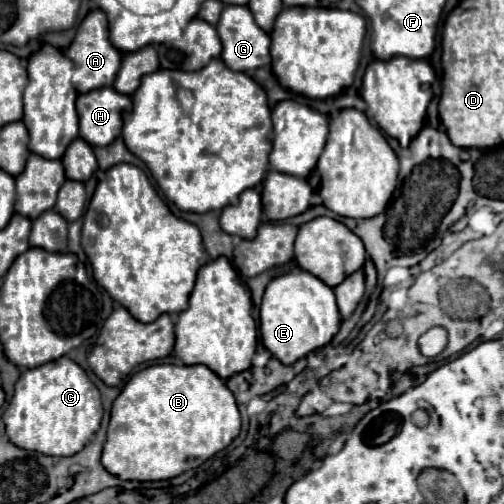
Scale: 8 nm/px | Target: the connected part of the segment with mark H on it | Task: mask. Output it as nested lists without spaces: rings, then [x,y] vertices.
[[[113,87],[79,95],[79,137],[93,147],[107,147],[121,135],[125,111],[131,111],[131,97],[113,91]]]

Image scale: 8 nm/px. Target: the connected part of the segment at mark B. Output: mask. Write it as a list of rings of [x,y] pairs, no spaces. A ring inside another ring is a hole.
[[[151,365],[129,379],[113,401],[103,467],[123,481],[163,481],[203,465],[241,429],[233,393],[205,365]]]

